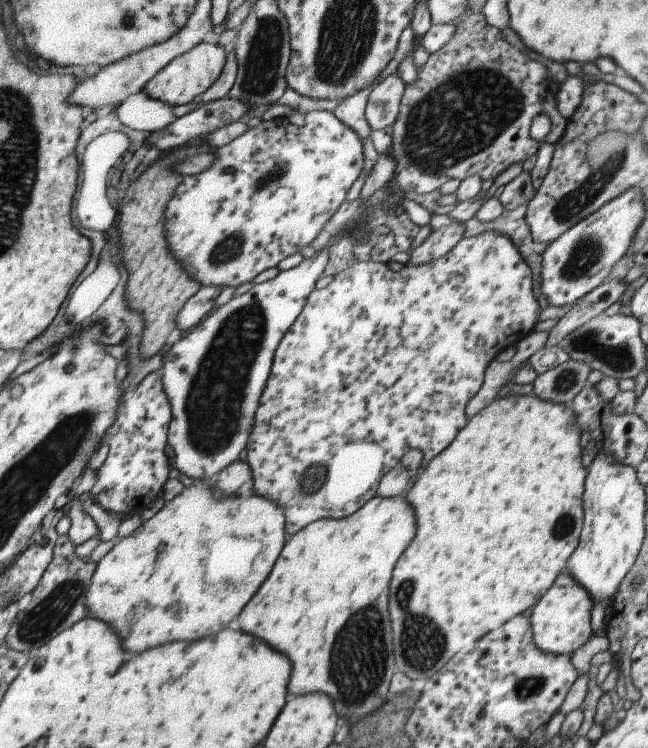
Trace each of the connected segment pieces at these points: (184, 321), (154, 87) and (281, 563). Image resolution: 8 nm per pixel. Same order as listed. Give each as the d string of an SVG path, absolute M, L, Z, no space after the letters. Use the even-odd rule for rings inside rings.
M201 286L176 316L176 327L185 334L202 322L214 310L216 299L222 292L222 288L222 286Z
M200 43L188 52L181 54L165 66L144 86L143 90L154 100L166 102L170 106L182 106L192 102L196 96L204 94L222 74L226 64L227 51L219 44Z
M406 494L392 498L376 496L346 518L318 520L289 537L268 582L238 616L242 632L268 642L272 650L286 654L292 662L288 694L328 694L338 718L343 718L351 728L390 698L389 686L397 670L388 616L388 584L396 560L416 536L416 510L406 500Z

